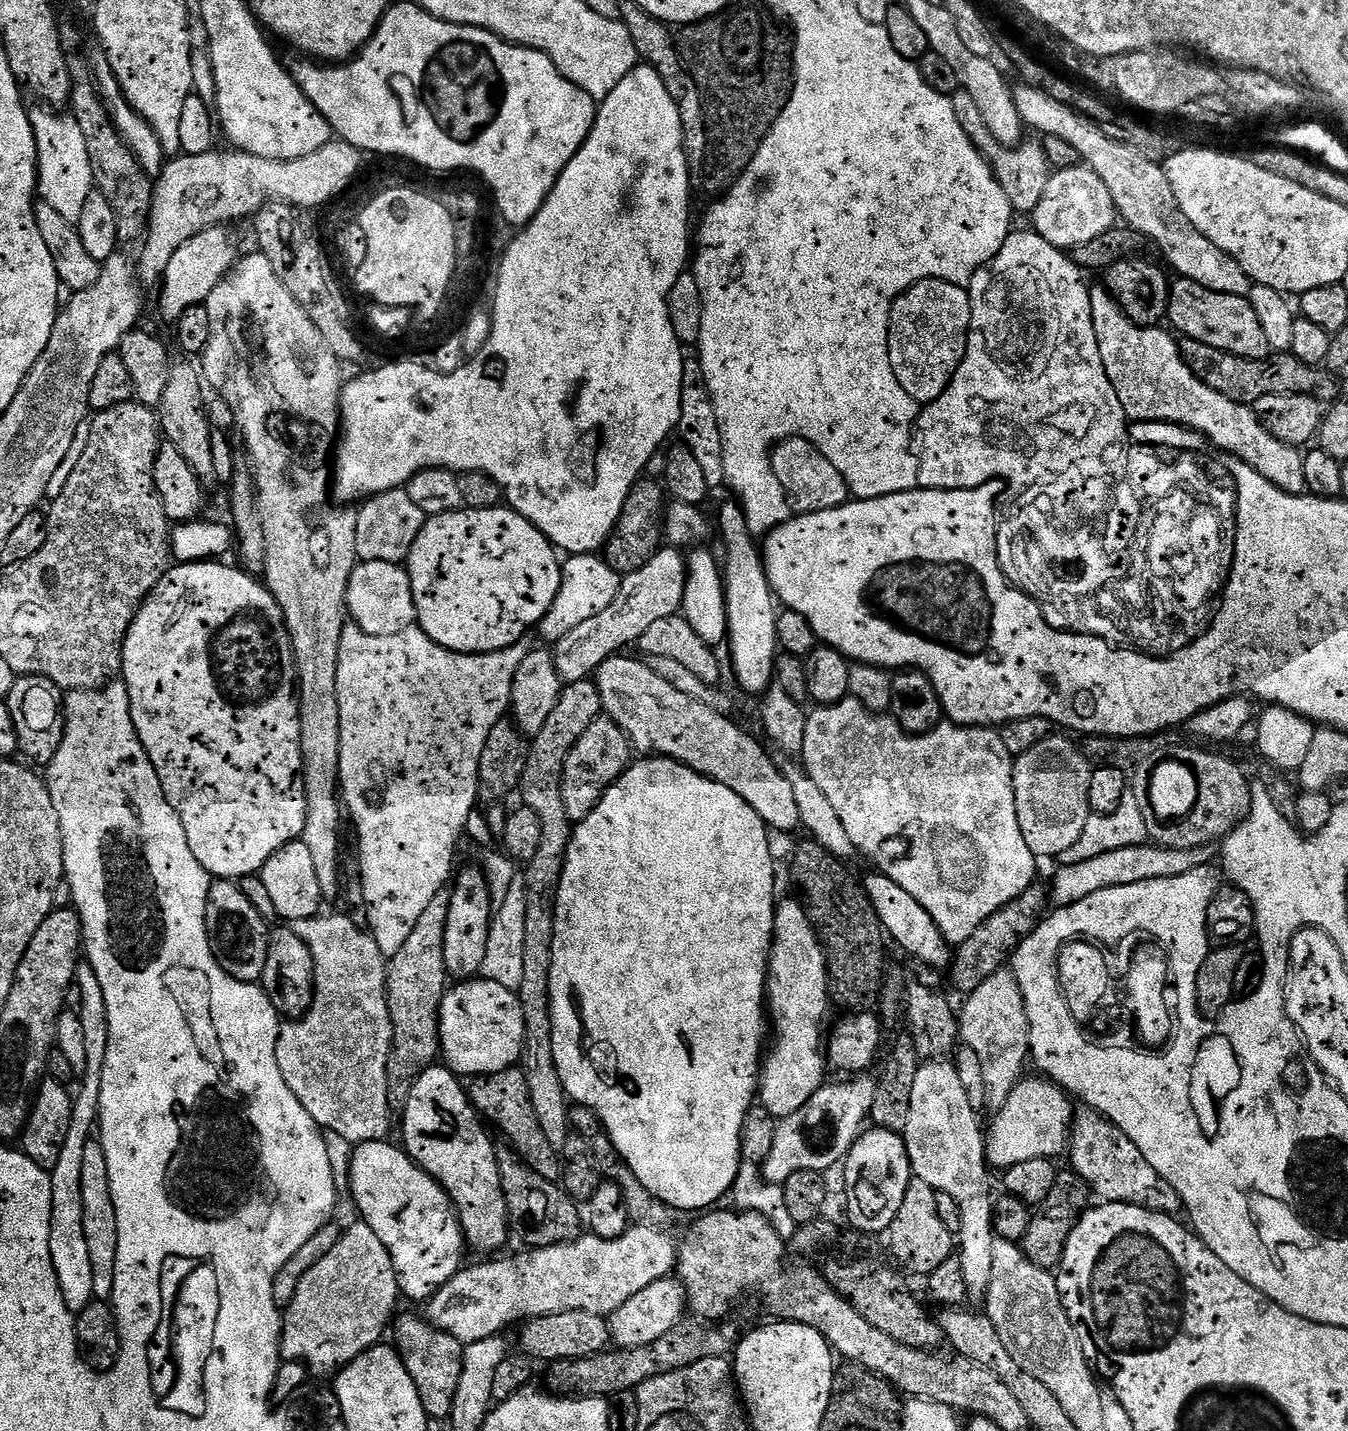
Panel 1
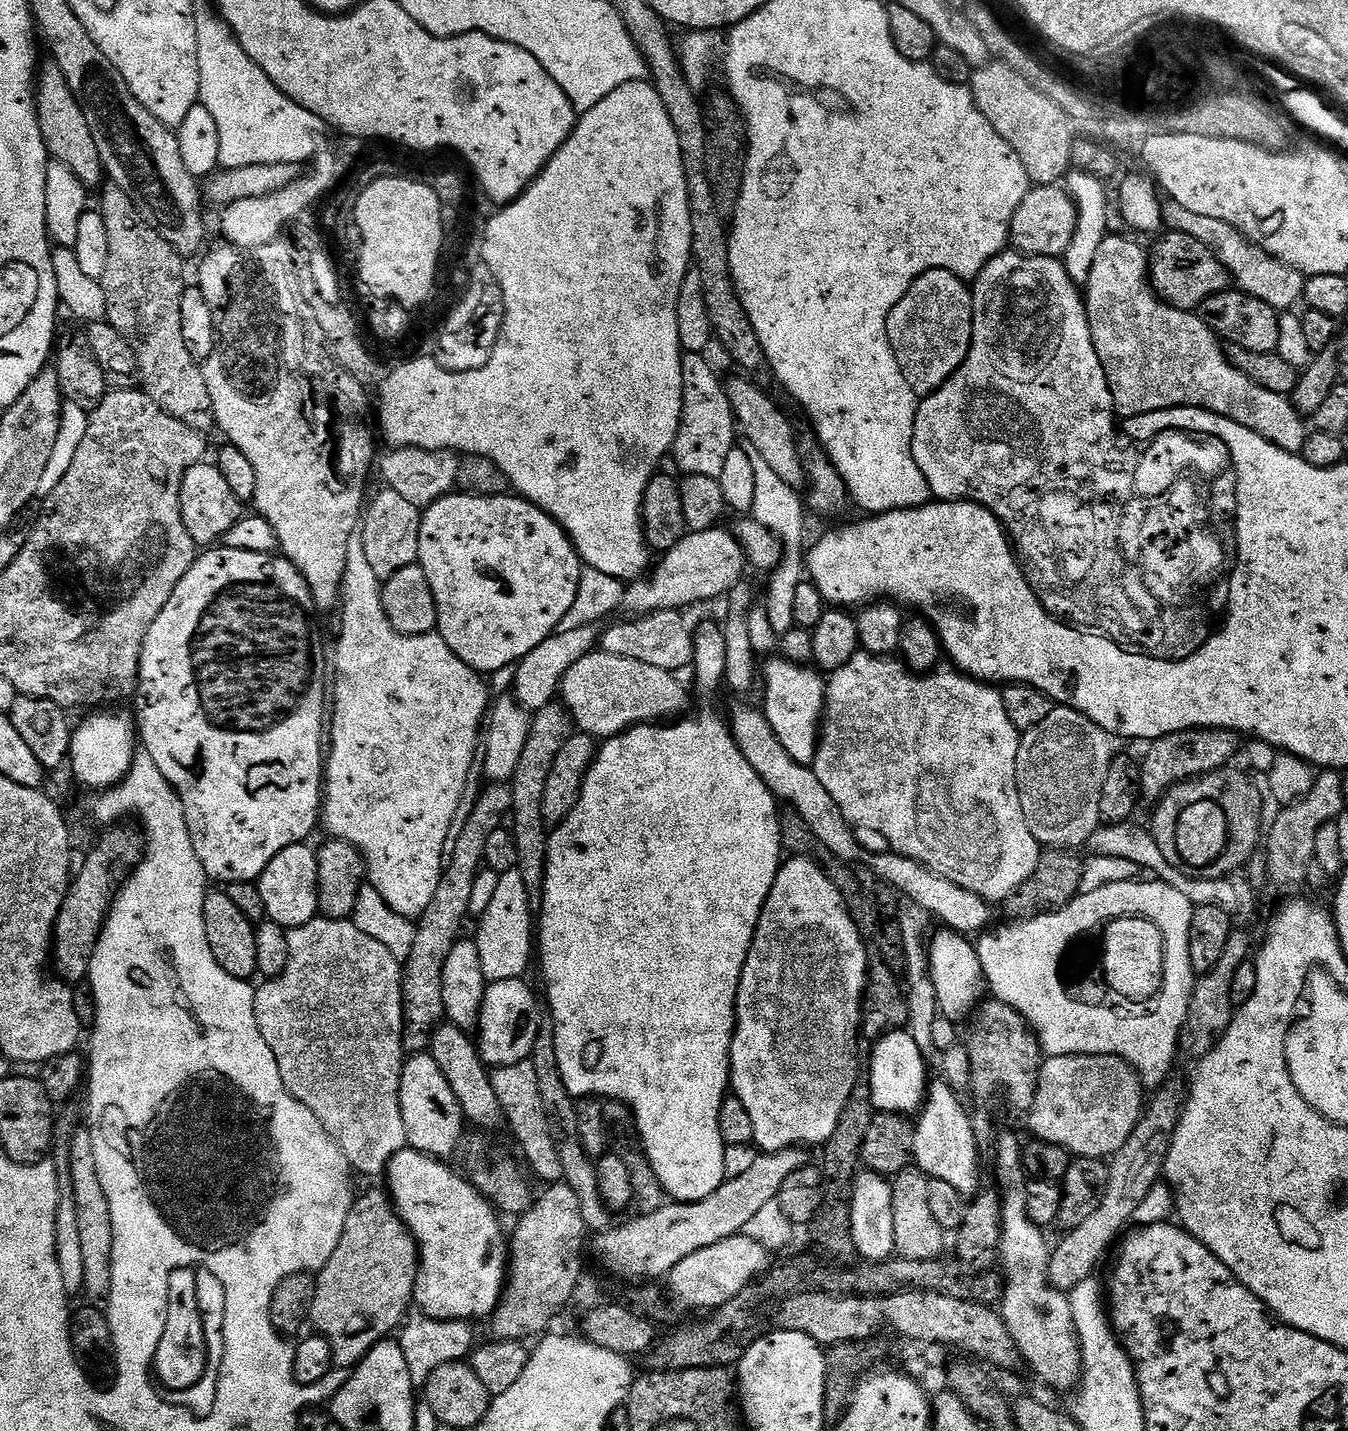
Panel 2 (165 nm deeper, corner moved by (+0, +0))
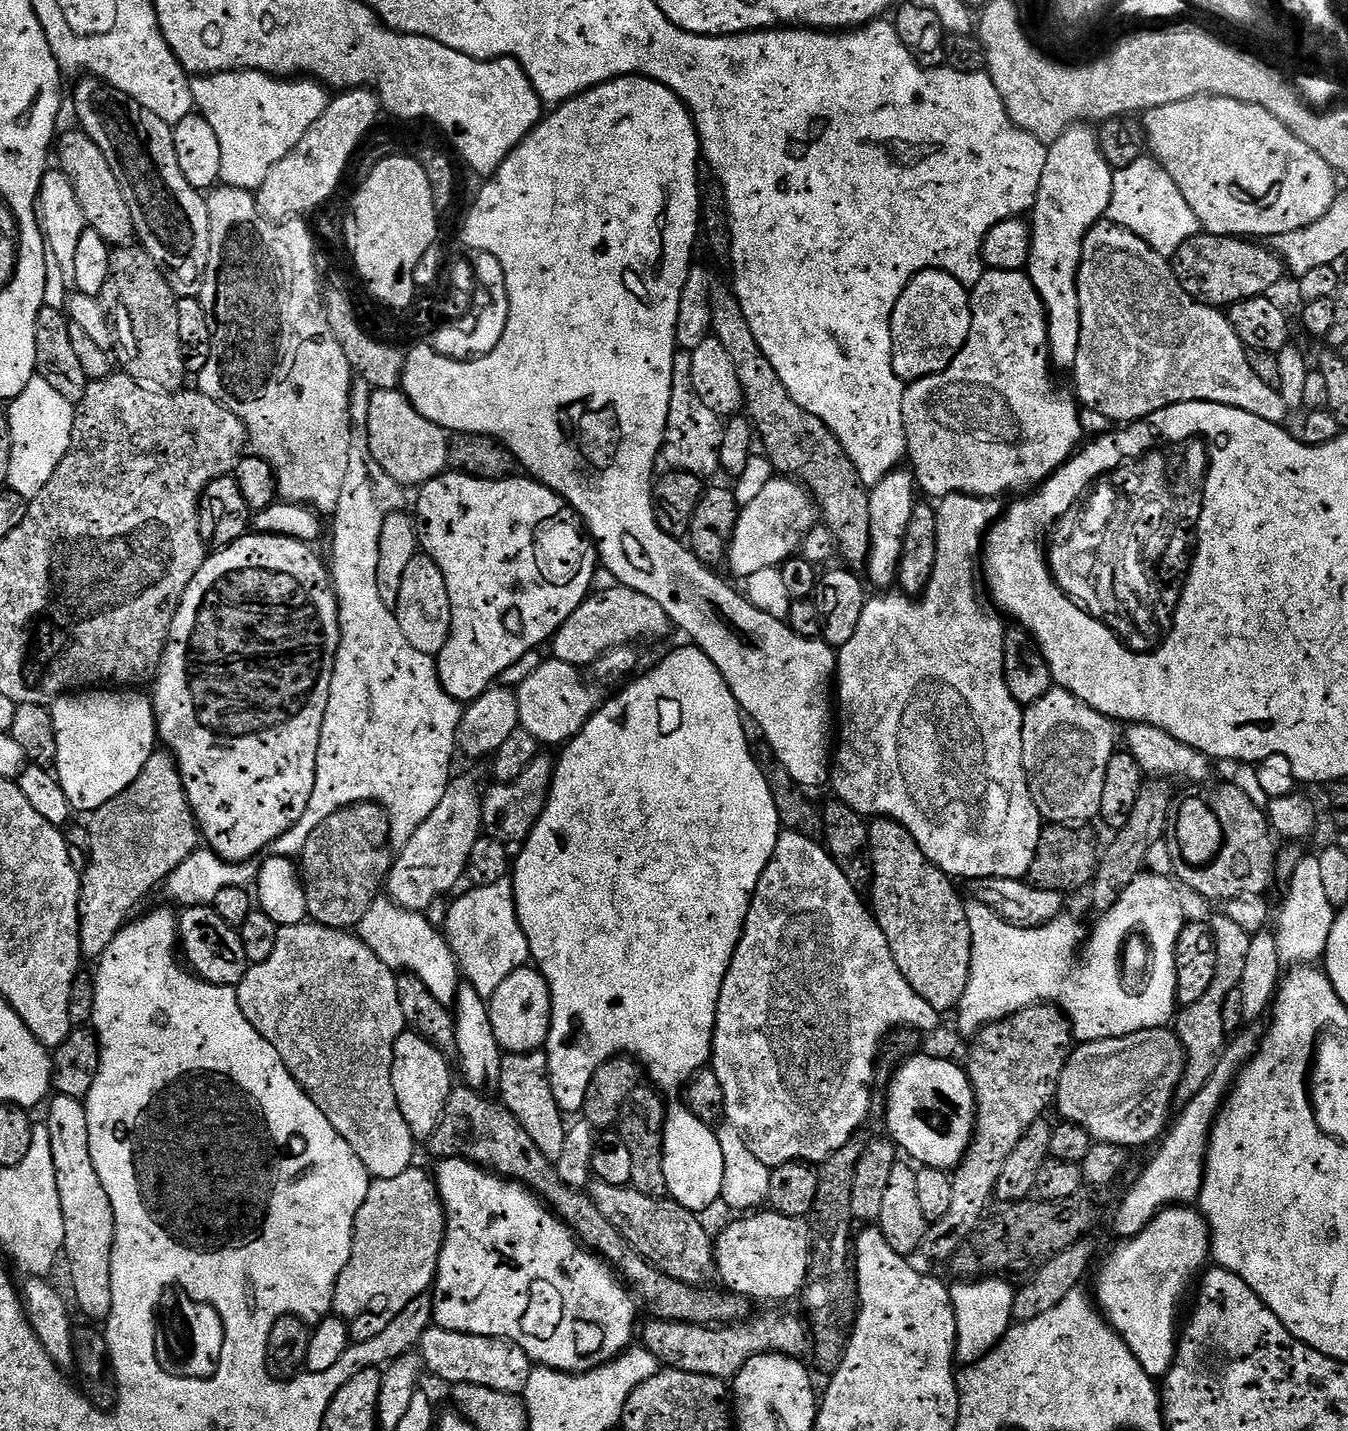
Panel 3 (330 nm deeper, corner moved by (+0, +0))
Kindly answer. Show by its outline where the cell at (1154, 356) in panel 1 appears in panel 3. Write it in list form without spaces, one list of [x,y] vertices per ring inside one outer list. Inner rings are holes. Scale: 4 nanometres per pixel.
[[[1107,218],[1090,229],[1084,240],[1082,262],[1076,281],[1078,282],[1078,306],[1082,310],[1082,338],[1078,342],[1078,354],[1074,366],[1070,369],[1070,376],[1076,382],[1075,397],[1085,409],[1098,414],[1106,414],[1106,418],[1110,422],[1115,422],[1120,426],[1130,425],[1135,420],[1144,420],[1150,414],[1154,414],[1166,406],[1174,406],[1178,402],[1214,402],[1222,406],[1246,410],[1246,414],[1258,414],[1258,418],[1278,425],[1283,425],[1284,419],[1290,416],[1290,410],[1280,391],[1266,386],[1266,382],[1262,382],[1262,378],[1258,378],[1258,374],[1254,374],[1248,361],[1248,349],[1244,347],[1238,334],[1234,334],[1234,326],[1228,321],[1227,315],[1221,309],[1211,308],[1208,304],[1200,304],[1194,298],[1190,298],[1186,294],[1186,290],[1182,290],[1169,257],[1159,256],[1146,242],[1142,242],[1142,238],[1138,238],[1130,230],[1112,223]]]

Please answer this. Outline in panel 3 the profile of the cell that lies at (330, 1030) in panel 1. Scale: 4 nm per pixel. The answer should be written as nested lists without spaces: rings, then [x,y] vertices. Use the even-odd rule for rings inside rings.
[[[305,922],[281,927],[274,954],[266,962],[251,965],[236,988],[242,1014],[246,1014],[250,1026],[278,1050],[286,1070],[326,1114],[330,1126],[350,1142],[350,1150],[362,1158],[368,1175],[377,1180],[398,1178],[413,1167],[412,1155],[418,1148],[402,1110],[398,1110],[398,1098],[394,1098],[394,1042],[406,1031],[396,977],[394,969],[351,931]]]

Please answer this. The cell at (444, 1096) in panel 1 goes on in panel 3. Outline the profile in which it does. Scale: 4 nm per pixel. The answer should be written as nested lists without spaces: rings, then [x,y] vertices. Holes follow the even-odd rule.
[[[406,1030],[398,1042],[394,1042],[394,1098],[398,1098],[398,1110],[402,1110],[402,1118],[406,1118],[406,1126],[410,1126],[410,1134],[418,1142],[427,1142],[442,1122],[446,1102],[454,1087],[454,1068],[448,1065],[448,1060],[445,1053],[439,1052],[417,1032]]]

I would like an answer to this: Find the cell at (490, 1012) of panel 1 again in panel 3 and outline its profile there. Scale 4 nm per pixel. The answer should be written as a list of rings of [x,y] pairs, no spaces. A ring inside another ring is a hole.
[[[525,966],[514,970],[488,1000],[490,1026],[494,1026],[494,1038],[505,1052],[539,1052],[548,1043],[548,1031],[552,1025],[552,995],[546,978],[535,967]]]

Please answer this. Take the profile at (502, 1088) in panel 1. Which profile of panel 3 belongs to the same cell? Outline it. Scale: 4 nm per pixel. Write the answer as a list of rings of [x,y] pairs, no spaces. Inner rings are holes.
[[[509,1052],[502,1055],[502,1078],[498,1093],[499,1103],[503,1104],[514,1118],[518,1118],[518,1126],[530,1134],[530,1138],[538,1145],[538,1150],[546,1154],[553,1162],[562,1155],[569,1125],[564,1124],[566,1114],[558,1106],[558,1098],[554,1098],[554,1086],[550,1086],[550,1070],[548,1069],[548,1053]]]

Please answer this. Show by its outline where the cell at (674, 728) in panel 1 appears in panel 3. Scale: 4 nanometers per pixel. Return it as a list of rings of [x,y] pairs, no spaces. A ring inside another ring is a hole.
[[[548,658],[524,681],[516,692],[520,727],[536,739],[537,745],[557,744],[563,746],[573,740],[584,728],[584,724],[596,713],[602,703],[594,689],[584,681],[585,673],[572,664],[555,658]]]

